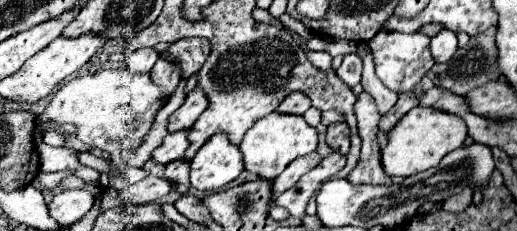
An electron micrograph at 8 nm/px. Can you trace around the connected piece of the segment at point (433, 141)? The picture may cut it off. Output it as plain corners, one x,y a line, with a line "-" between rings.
416,106
388,134
388,146
382,148
384,170
388,176
406,178
406,176
412,176
416,172
424,172
428,168
434,168
440,164
440,160
448,152
460,148
464,144
466,136
468,136
468,128
460,116
438,110
438,108

